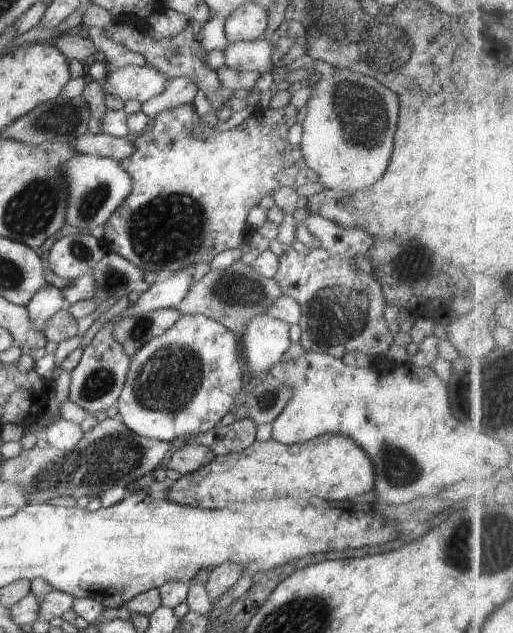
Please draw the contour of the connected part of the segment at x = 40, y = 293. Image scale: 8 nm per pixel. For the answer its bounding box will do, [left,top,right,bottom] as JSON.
[26,285,69,332]

